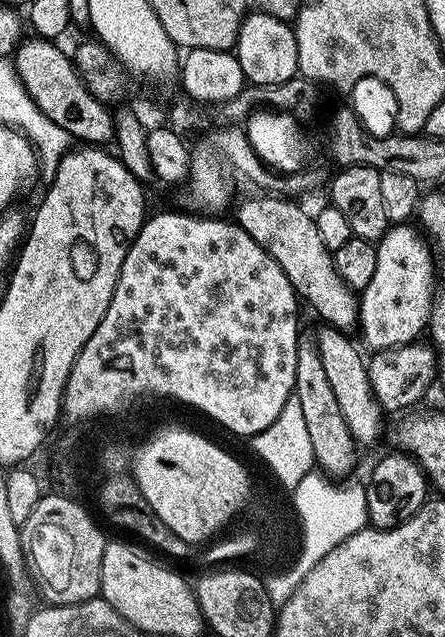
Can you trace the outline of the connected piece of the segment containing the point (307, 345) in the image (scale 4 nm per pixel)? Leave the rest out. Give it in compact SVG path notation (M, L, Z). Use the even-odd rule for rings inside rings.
M305 337L297 338L297 365L295 366L294 393L303 409L304 421L307 422L307 431L312 441L314 462L326 477L349 476L357 464L358 445L353 439L351 430L343 418L343 410L339 410L339 401L331 391L331 382L323 370L323 358L317 349L316 339Z

